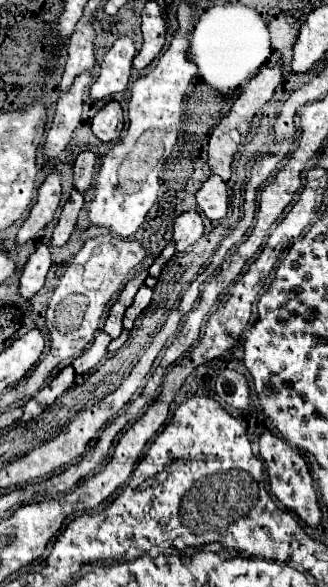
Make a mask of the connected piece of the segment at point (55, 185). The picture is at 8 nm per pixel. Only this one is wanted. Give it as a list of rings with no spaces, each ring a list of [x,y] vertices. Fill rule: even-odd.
[[[50,173],[46,177],[46,181],[40,185],[36,203],[30,209],[28,219],[22,223],[22,227],[20,227],[20,231],[16,235],[16,245],[24,245],[26,241],[34,239],[36,233],[40,229],[44,229],[54,219],[54,213],[56,213],[58,203],[60,203],[60,195],[62,195],[60,175],[58,173]]]

